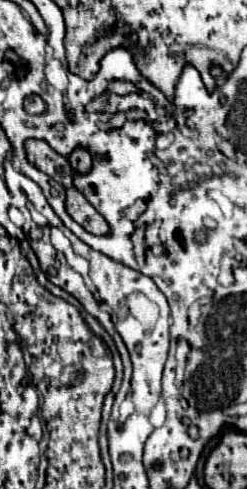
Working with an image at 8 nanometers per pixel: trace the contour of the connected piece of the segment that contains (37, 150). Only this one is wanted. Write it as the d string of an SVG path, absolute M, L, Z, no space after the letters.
M28 140L28 142L26 142L28 160L30 160L38 170L42 170L42 156L46 154L42 146L44 146L44 144L42 144L42 142L36 142L36 140Z

